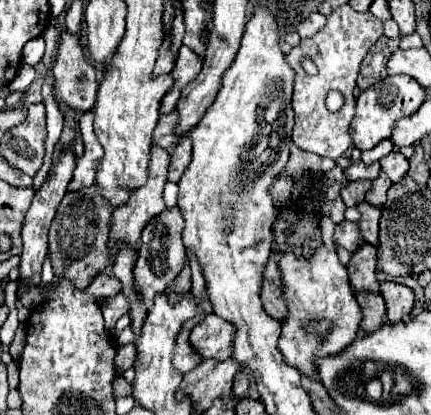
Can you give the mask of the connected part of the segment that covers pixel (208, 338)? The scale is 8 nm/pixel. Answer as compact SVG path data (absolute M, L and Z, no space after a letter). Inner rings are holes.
M209 313L191 329L189 343L201 359L225 361L231 355L231 325L215 313Z

